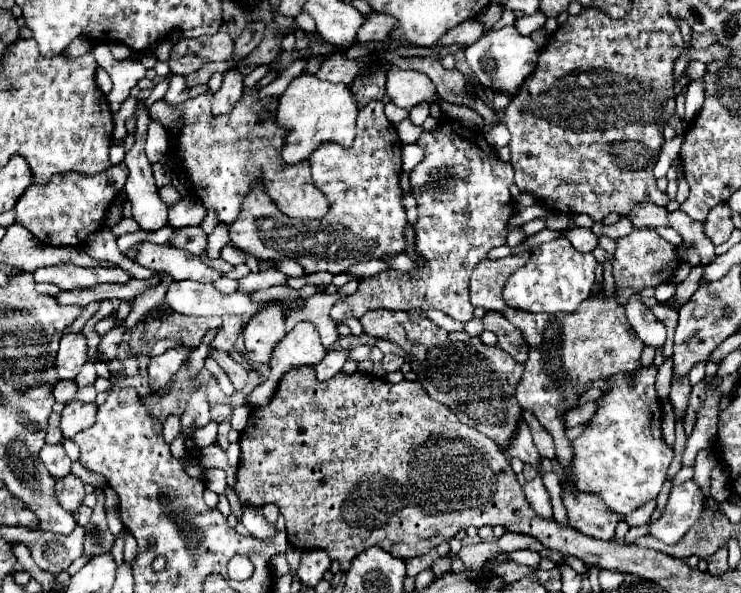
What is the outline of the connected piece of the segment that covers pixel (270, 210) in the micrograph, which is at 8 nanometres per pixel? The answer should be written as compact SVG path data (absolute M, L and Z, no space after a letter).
M372 101L364 105L358 113L358 135L350 149L326 141L322 143L308 159L311 167L311 175L314 185L324 193L330 207L328 213L322 219L292 219L288 215L282 215L276 203L260 189L254 187L242 203L238 219L230 225L230 241L240 247L244 253L254 255L256 259L294 259L306 271L328 271L328 273L342 273L350 265L370 261L374 257L394 255L398 251L404 251L404 235L402 229L406 225L406 213L400 203L400 185L398 175L402 169L402 143L398 139L398 133L394 125L384 115L384 103Z

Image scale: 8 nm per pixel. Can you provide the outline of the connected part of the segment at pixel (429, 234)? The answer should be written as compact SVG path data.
M448 119L446 123L440 123L430 131L422 131L416 145L424 151L424 159L410 171L410 187L418 203L418 221L414 225L418 267L414 267L408 273L388 269L372 277L360 279L356 293L334 303L334 307L330 309L330 315L336 323L348 317L360 317L364 315L364 311L370 309L392 309L392 311L440 309L456 321L472 319L472 303L468 297L468 275L476 263L486 259L488 249L506 243L504 227L508 219L514 215L514 203L508 191L508 187L514 183L514 169L508 161L498 159L496 149L488 145L488 141L480 131L470 131L456 119Z

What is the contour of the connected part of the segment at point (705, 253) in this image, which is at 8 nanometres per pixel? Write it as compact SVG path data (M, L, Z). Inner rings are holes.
M682 211L668 213L668 221L670 221L670 227L682 235L682 243L692 247L700 255L700 265L710 265L716 259L716 253L714 253L716 247L712 241L708 241L702 221L696 221L684 215Z

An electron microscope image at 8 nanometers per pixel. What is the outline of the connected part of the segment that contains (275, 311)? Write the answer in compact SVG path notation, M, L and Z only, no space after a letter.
M268 301L246 325L244 325L246 355L254 363L268 363L274 345L286 335L284 309L278 301Z

